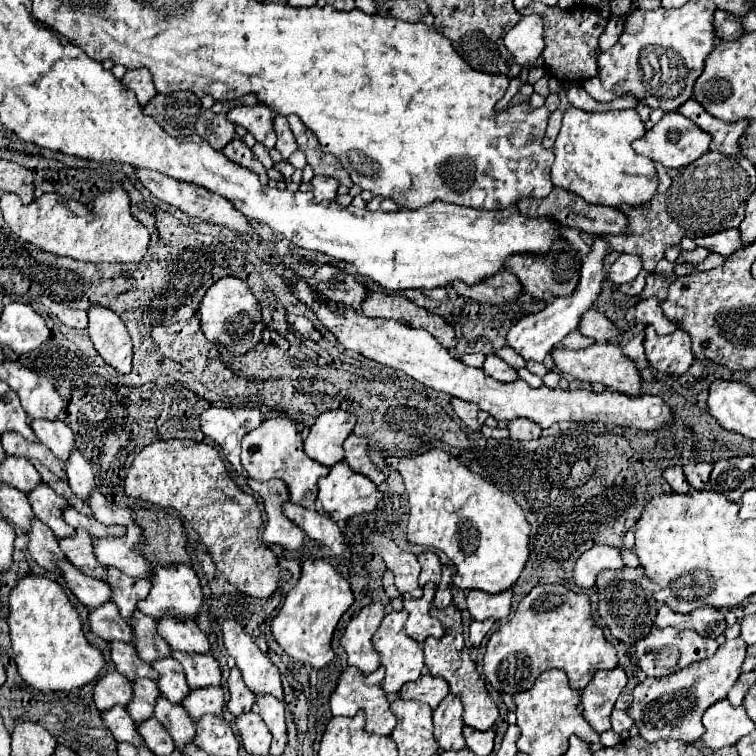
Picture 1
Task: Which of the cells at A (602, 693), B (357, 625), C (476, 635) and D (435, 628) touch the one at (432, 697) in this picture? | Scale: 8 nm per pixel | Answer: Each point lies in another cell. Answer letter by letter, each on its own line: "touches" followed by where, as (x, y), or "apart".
A: apart
B: apart
C: apart
D: apart

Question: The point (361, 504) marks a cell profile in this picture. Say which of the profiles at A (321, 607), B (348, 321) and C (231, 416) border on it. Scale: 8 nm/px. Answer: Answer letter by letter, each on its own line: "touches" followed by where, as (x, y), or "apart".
A: apart
B: apart
C: apart

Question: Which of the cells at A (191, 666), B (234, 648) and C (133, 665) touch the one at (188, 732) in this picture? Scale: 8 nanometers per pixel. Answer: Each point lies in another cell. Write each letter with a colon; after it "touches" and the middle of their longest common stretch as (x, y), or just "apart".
A: apart
B: apart
C: apart

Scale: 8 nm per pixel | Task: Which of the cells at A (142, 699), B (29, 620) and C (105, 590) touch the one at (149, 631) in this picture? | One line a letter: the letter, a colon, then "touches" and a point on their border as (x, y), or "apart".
A: apart
B: apart
C: apart

